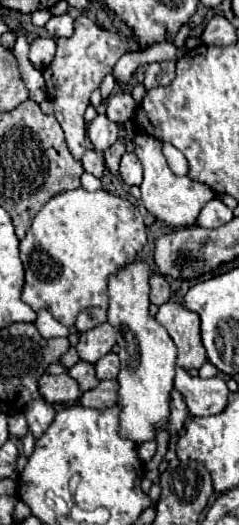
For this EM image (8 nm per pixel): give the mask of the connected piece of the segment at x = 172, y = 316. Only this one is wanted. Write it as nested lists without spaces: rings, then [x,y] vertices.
[[[163,303],[155,319],[167,329],[179,349],[177,365],[183,369],[199,369],[207,361],[199,333],[199,315],[179,303]]]

